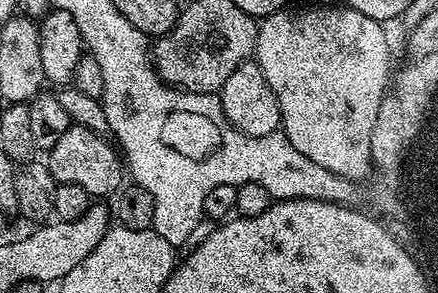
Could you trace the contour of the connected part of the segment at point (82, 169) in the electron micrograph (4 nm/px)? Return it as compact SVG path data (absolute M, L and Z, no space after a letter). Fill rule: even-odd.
M72 123L66 134L62 134L62 138L58 138L58 142L54 142L46 154L48 169L57 184L82 186L82 190L86 190L93 198L108 198L119 192L126 180L126 168L121 153L104 139L101 133Z

